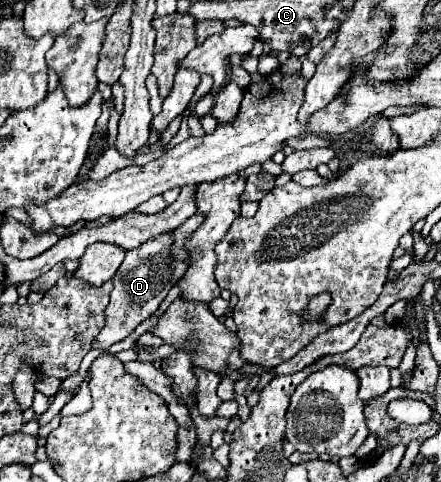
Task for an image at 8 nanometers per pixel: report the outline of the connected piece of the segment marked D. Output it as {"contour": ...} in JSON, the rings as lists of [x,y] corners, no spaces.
{"contour":[[[161,234],[153,240],[147,240],[139,248],[127,252],[123,264],[119,266],[113,278],[115,288],[111,292],[111,302],[107,306],[107,324],[99,332],[97,344],[93,344],[93,348],[107,350],[115,342],[125,340],[145,318],[149,318],[159,308],[171,286],[183,278],[187,270],[187,262],[175,260],[171,256],[171,246],[173,246],[173,236]]]}

